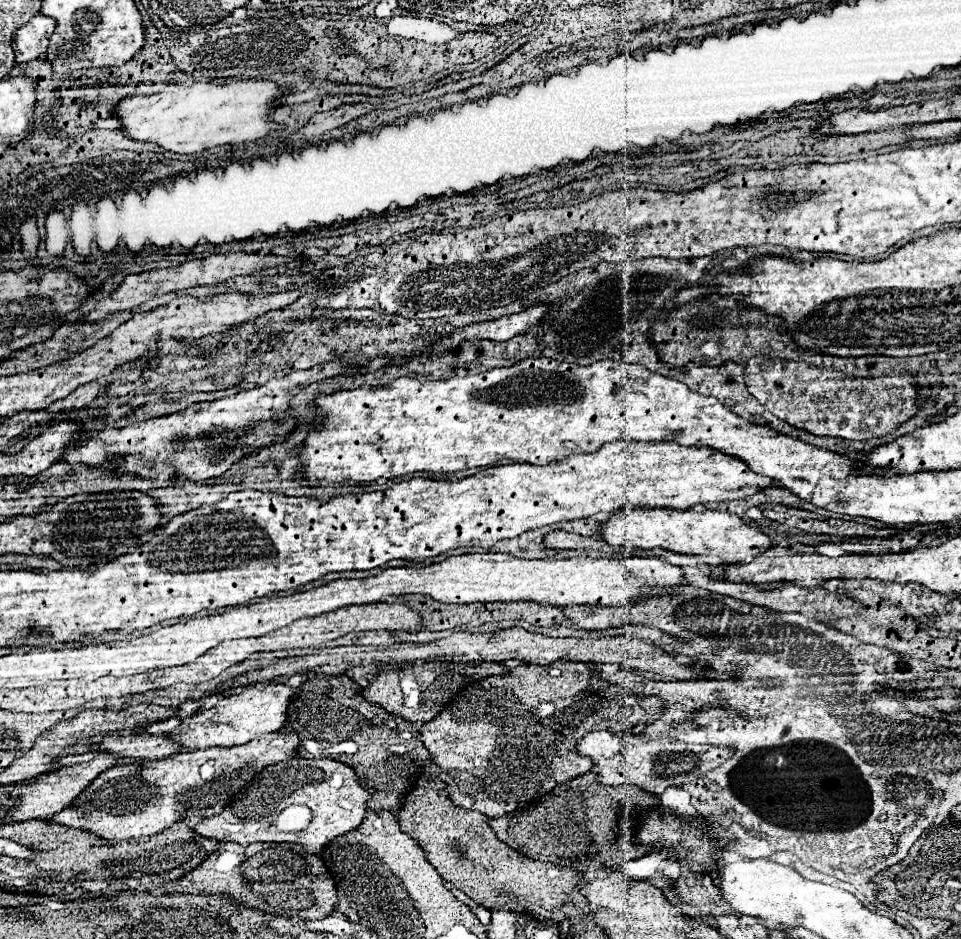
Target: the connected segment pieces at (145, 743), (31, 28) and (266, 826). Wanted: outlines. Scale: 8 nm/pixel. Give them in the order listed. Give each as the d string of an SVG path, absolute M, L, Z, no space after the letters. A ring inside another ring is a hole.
M131 734L131 736L105 736L97 750L111 752L119 758L147 758L147 760L159 760L159 758L171 758L183 748L171 740L169 734Z
M37 14L25 26L21 26L13 36L13 52L17 62L37 60L47 52L49 36L53 34L55 20L49 16Z
M293 758L265 768L251 784L247 784L247 788L233 796L231 804L225 806L221 814L203 818L201 824L195 826L195 832L219 842L237 842L241 846L253 842L291 842L305 846L311 854L319 854L325 844L353 832L363 822L369 796L371 794L361 786L359 776L355 776L351 766L337 760ZM291 804L307 804L313 810L311 824L295 834L283 834L277 828L271 828L271 820Z

